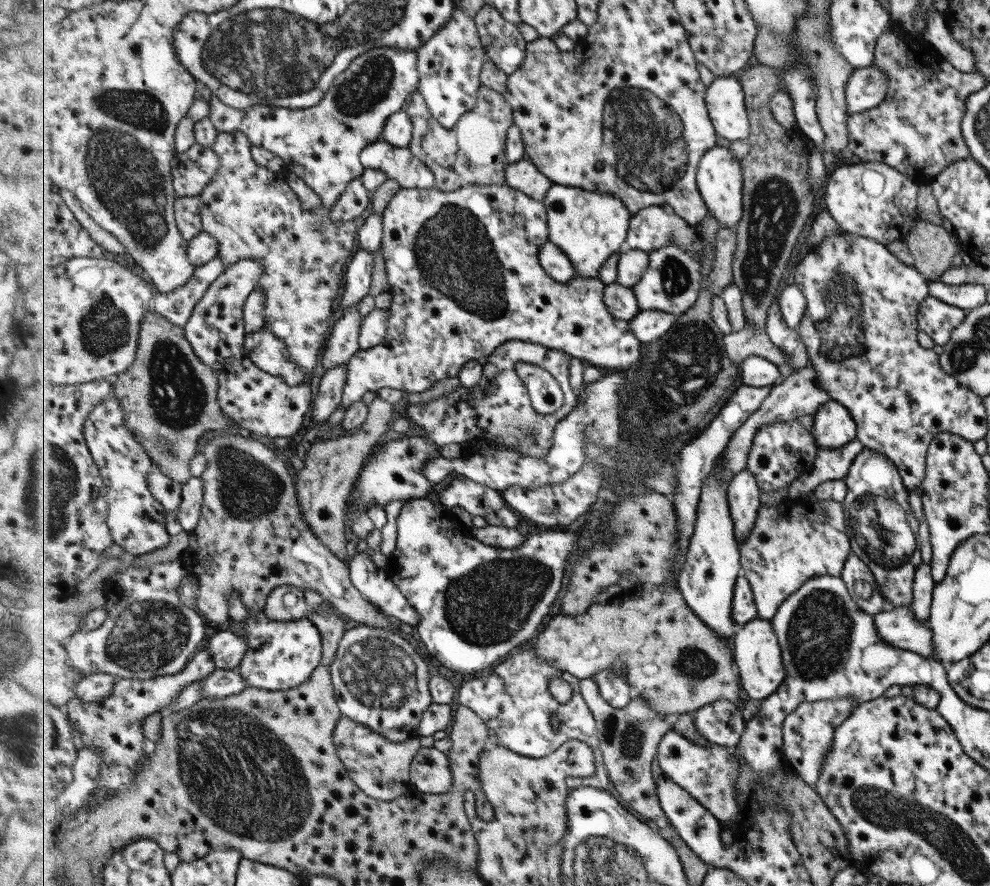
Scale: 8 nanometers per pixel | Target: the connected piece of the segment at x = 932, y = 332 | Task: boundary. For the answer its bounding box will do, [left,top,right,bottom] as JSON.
[916,296,966,346]

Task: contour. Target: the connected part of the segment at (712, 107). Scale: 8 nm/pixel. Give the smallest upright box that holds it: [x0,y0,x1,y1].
[708,73,752,142]

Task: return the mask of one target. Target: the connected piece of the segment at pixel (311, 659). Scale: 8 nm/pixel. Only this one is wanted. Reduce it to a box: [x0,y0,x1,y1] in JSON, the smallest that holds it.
[223,612,324,690]

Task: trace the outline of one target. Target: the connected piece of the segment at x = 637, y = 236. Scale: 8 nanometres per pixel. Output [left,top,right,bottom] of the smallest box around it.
[625,204,706,267]

